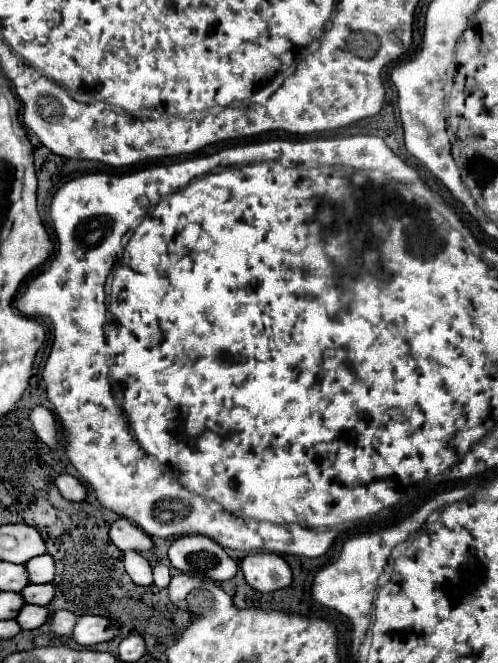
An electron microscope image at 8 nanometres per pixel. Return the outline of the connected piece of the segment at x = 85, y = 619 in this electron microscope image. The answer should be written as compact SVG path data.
M80 616L72 638L82 646L94 646L100 642L114 640L118 636L118 626L112 624L108 618L94 618L94 616Z

